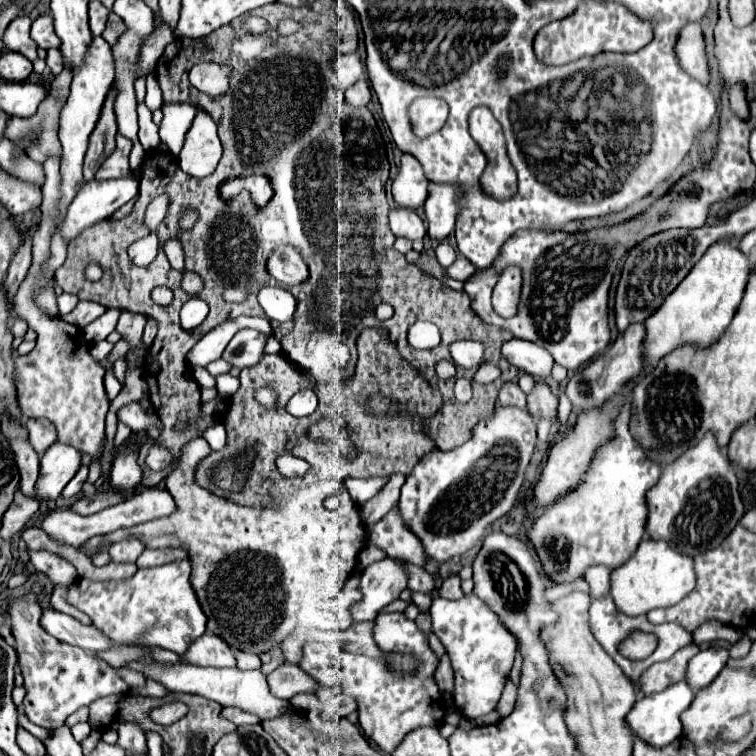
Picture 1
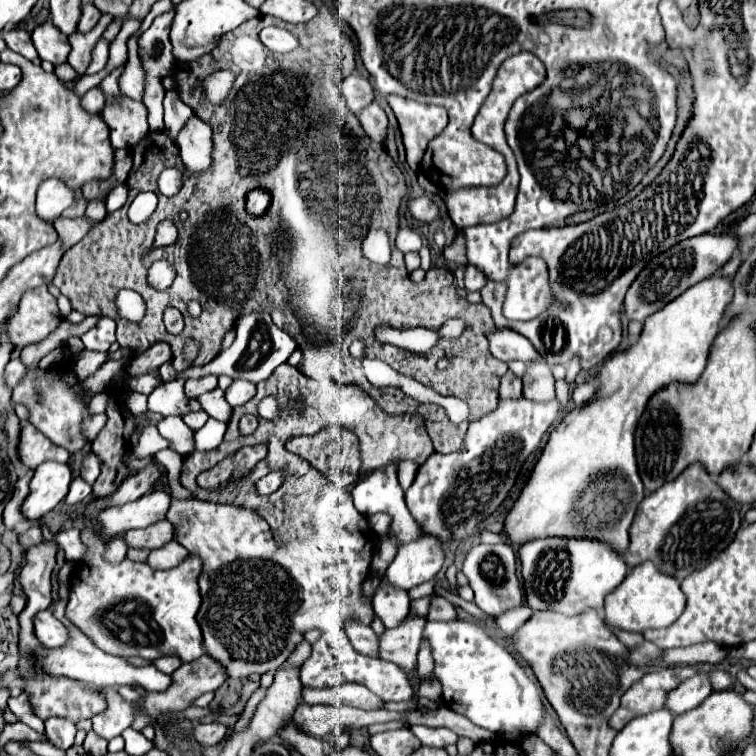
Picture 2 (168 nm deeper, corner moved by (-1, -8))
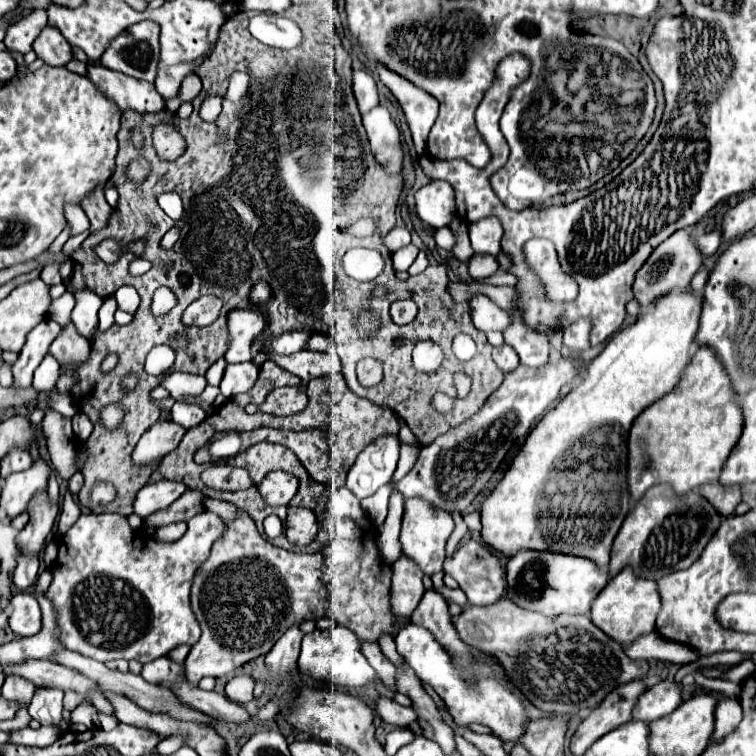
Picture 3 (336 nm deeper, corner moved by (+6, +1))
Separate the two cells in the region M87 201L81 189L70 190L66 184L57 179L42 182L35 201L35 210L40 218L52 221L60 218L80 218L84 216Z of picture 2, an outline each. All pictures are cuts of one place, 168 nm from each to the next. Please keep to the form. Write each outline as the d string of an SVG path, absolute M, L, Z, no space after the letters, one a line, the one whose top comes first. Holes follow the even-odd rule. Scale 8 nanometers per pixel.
M57 179L42 182L35 201L35 210L40 218L52 221L64 210L76 204L74 191Z
M81 189L75 190L74 195L76 196L76 204L71 208L67 208L60 214L60 218L80 218L80 216L84 216L84 212L86 210L87 201L81 194Z

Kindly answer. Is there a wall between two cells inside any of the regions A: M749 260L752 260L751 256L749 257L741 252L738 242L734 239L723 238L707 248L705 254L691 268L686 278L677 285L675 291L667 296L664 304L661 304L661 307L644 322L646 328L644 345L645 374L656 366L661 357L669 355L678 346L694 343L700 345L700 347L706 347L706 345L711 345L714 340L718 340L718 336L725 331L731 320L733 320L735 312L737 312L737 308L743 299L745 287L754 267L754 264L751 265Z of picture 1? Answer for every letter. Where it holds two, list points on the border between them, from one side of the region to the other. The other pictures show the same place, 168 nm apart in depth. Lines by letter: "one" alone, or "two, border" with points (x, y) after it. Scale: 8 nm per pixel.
A: one

